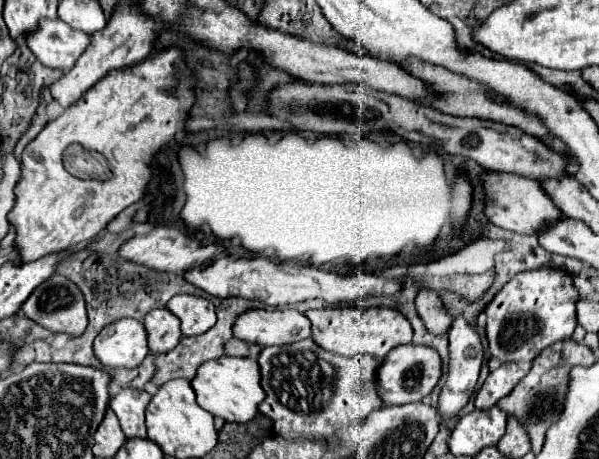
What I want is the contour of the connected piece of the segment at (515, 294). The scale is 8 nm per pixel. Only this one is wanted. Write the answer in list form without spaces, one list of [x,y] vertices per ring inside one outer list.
[[[538,268],[516,274],[486,306],[490,354],[500,362],[532,362],[550,344],[568,340],[576,328],[578,300],[574,276],[564,270]]]

